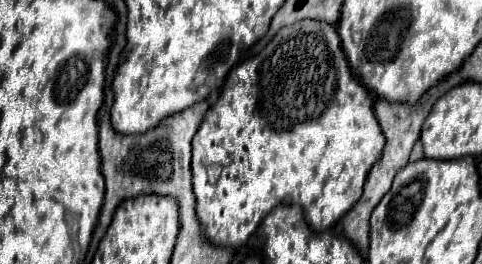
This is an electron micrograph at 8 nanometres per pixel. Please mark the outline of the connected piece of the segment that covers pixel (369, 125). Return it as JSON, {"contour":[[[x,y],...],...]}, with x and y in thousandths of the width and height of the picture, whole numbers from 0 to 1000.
{"contour":[[[624,76],[616,91],[583,106],[575,136],[525,220],[508,227],[483,273],[475,273],[454,379],[429,417],[421,470],[400,515],[400,591],[396,591],[396,644],[400,644],[400,727],[409,750],[405,795],[409,833],[421,864],[421,902],[442,932],[467,932],[467,939],[492,939],[517,909],[517,894],[541,856],[541,833],[579,773],[616,773],[624,780],[633,811],[633,841],[649,879],[670,879],[683,856],[691,856],[732,773],[749,750],[757,667],[766,659],[766,636],[782,614],[790,591],[790,561],[799,545],[799,523],[790,515],[790,485],[782,470],[782,447],[774,439],[774,364],[732,303],[732,280],[724,273],[724,235],[716,227],[716,197],[707,197],[707,152],[699,136],[699,106],[674,83],[658,76]]]}

